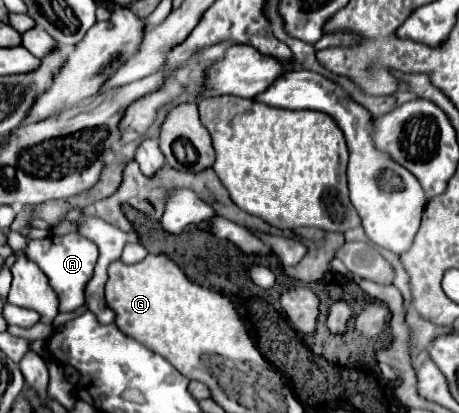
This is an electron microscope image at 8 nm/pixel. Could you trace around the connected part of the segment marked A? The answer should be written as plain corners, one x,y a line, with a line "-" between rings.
68,233
68,235
50,235
46,239
34,239
28,241
26,247
28,259
38,263
38,267
48,275
48,281
52,281
54,291
60,295
60,311
74,311
86,301
86,285
94,275
94,265
98,261
98,247
94,241
82,237
80,233

